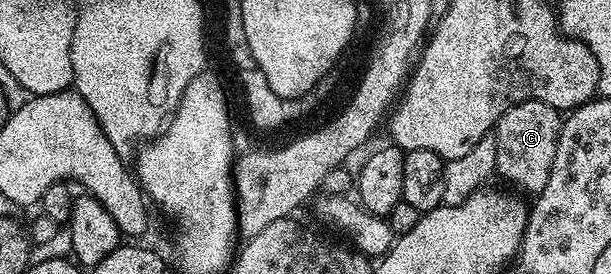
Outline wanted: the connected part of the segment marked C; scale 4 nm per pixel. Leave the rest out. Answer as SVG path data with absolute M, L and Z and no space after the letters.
M523 100L511 104L498 118L494 129L496 138L496 170L495 175L509 180L513 189L521 193L535 194L546 186L550 178L550 166L554 166L554 150L558 150L561 109L546 102Z

